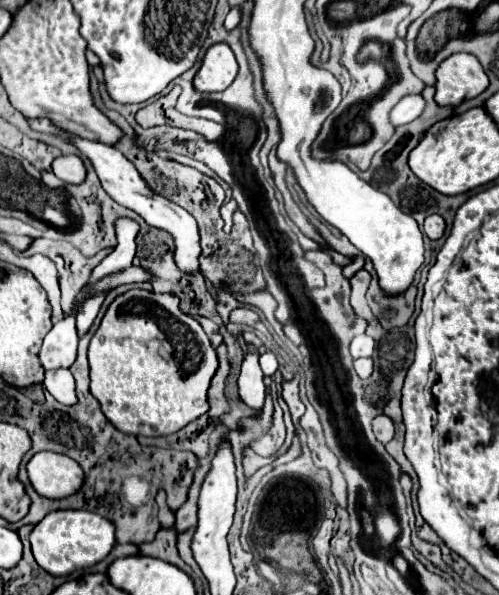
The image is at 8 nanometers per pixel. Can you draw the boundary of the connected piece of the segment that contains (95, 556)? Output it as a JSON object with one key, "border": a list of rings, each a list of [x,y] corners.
{"border":[[[56,511],[48,513],[44,521],[40,521],[32,535],[32,553],[36,563],[50,575],[62,577],[70,575],[72,571],[92,567],[100,563],[116,545],[114,539],[114,525],[92,511]]]}

